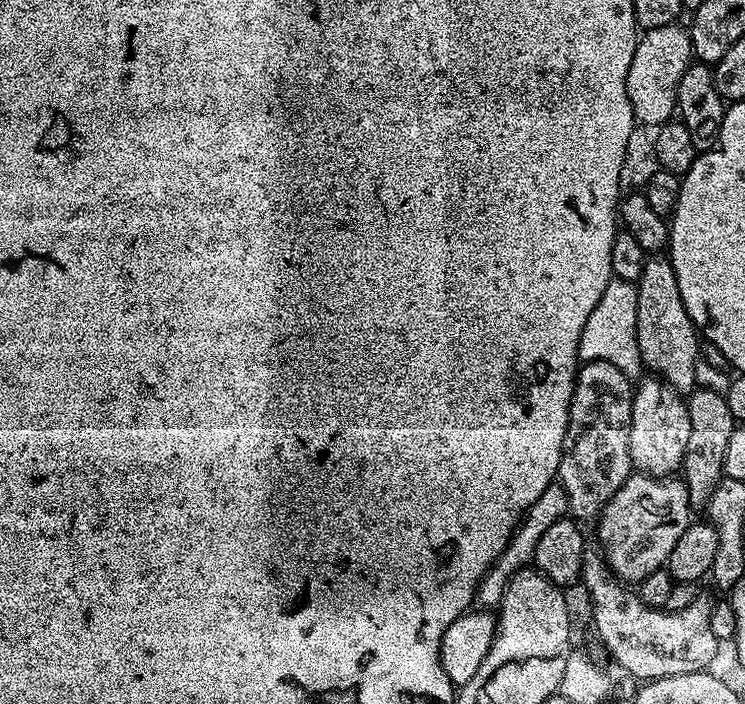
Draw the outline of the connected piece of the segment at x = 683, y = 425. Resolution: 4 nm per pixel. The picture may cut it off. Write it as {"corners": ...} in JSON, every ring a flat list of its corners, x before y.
{"corners":[[648,374,643,377,635,385,634,391,632,393,632,417,630,418,630,458,632,459,633,469,637,473,643,474,645,476,654,476,657,478,668,478,673,474,679,473,681,471,682,465,684,463,684,455,686,454,686,442,690,438,690,414,688,413,688,406,685,397,681,393,677,392,667,383,667,381,661,379,657,375]]}

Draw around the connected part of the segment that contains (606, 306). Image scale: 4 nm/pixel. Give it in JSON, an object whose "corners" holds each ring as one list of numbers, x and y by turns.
{"corners":[[613,278,606,286,606,290,602,290,602,298,598,298,598,306,590,310,590,318,586,318,586,326,580,335,579,359,584,362,590,360,610,362,618,366,618,370,622,370,622,374,626,374,629,380,639,381,642,376,642,363,636,337,637,322,636,284]]}

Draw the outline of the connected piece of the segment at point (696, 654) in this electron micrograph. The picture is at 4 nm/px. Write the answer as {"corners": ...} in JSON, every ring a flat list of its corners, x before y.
{"corners":[[589,551,584,558,584,570,582,584,588,587,588,600,592,603,592,624,600,635,606,651,612,655,612,660,624,672,629,672,636,682,647,682,658,678,670,678,674,674,694,674,713,667,722,648,722,642,714,638,714,630,710,630,710,614,712,613,713,601,707,600,704,594,697,595,690,606,686,606,677,612,669,612,659,608,649,608,640,601,639,595,632,592,627,583,616,579,612,574,608,561,599,551]]}

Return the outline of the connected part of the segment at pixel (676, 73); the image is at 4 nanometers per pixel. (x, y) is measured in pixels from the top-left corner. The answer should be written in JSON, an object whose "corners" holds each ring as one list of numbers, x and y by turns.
{"corners":[[678,24,647,29,638,39,634,58,627,70,626,92,630,98,632,113,639,125,657,128,669,123,675,112,677,87,682,74,688,69,692,55,692,39,689,31]]}

